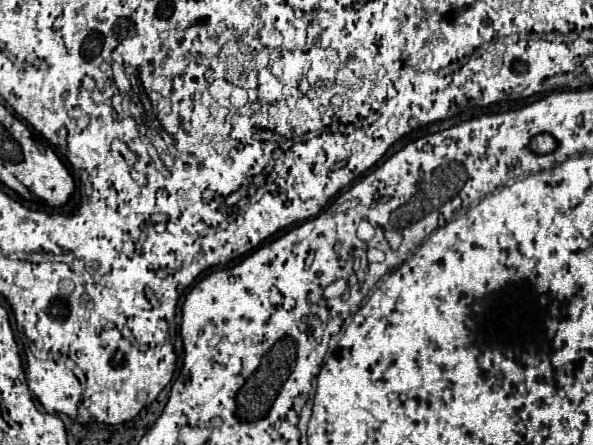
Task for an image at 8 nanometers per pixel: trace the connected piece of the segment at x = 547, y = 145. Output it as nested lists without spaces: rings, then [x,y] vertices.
[[[543,135],[543,137],[533,137],[531,141],[531,149],[537,153],[549,153],[555,149],[555,139],[551,135]]]

